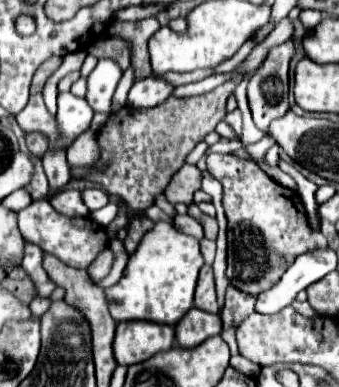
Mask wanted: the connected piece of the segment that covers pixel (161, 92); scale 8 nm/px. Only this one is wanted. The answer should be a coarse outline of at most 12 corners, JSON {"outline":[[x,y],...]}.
{"outline":[[138,80],[126,106],[154,108],[172,94],[164,80]]}

